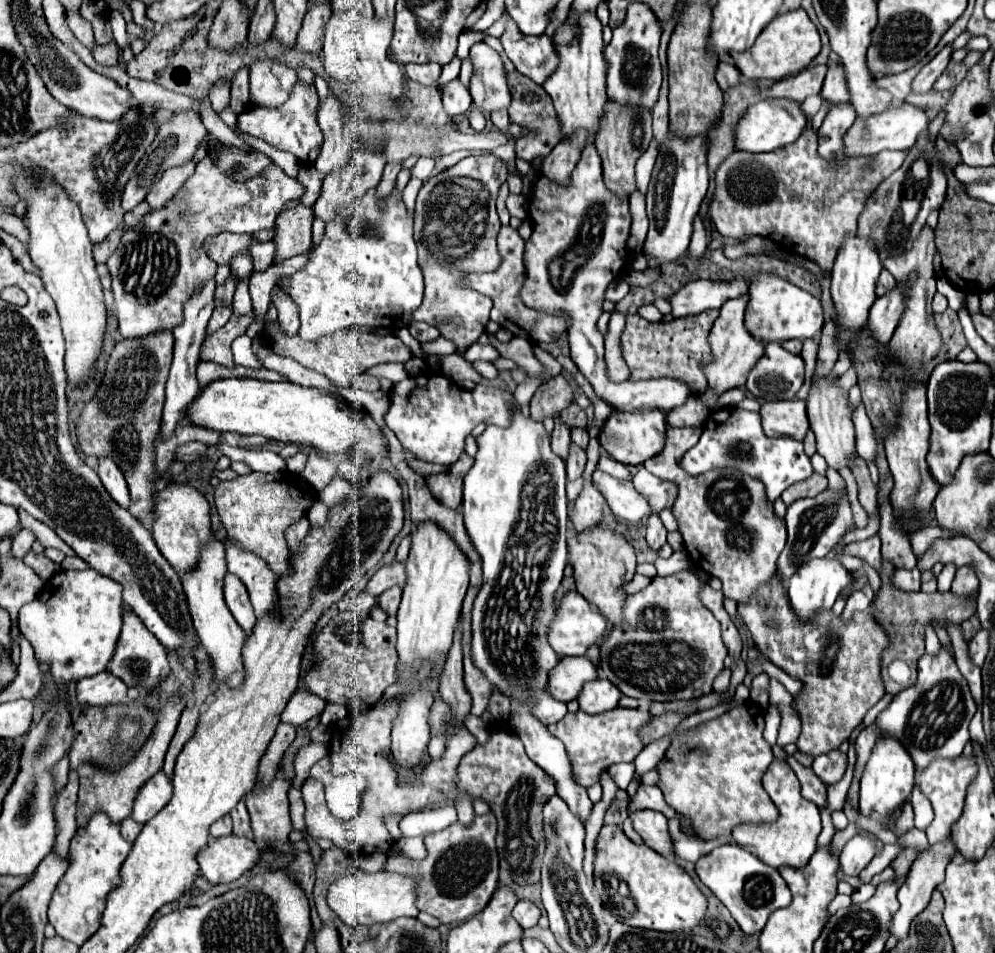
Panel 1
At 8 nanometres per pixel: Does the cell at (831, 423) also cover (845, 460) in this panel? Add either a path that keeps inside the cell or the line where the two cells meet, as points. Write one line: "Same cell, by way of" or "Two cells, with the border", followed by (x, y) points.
Same cell, by way of (836, 442)

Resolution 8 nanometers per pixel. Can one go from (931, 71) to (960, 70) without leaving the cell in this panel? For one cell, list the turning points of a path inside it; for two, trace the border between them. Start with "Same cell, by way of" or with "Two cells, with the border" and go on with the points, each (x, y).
Two cells, with the border (933, 90), (934, 83), (936, 83), (936, 81), (940, 78), (940, 75), (944, 73), (946, 67), (948, 66), (948, 63), (951, 62)

